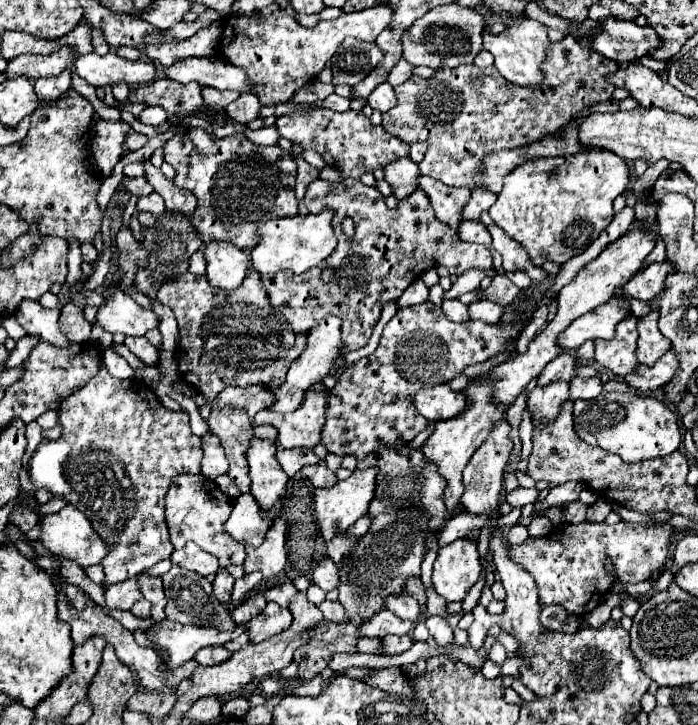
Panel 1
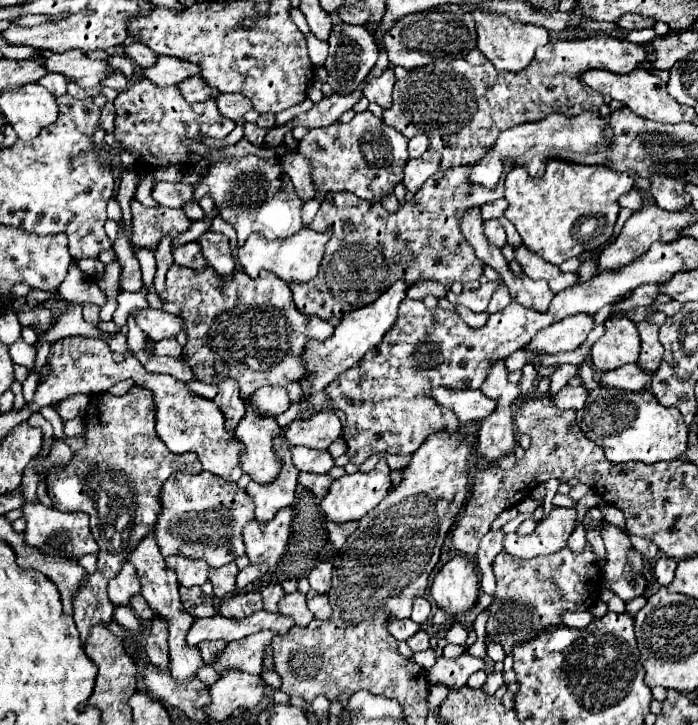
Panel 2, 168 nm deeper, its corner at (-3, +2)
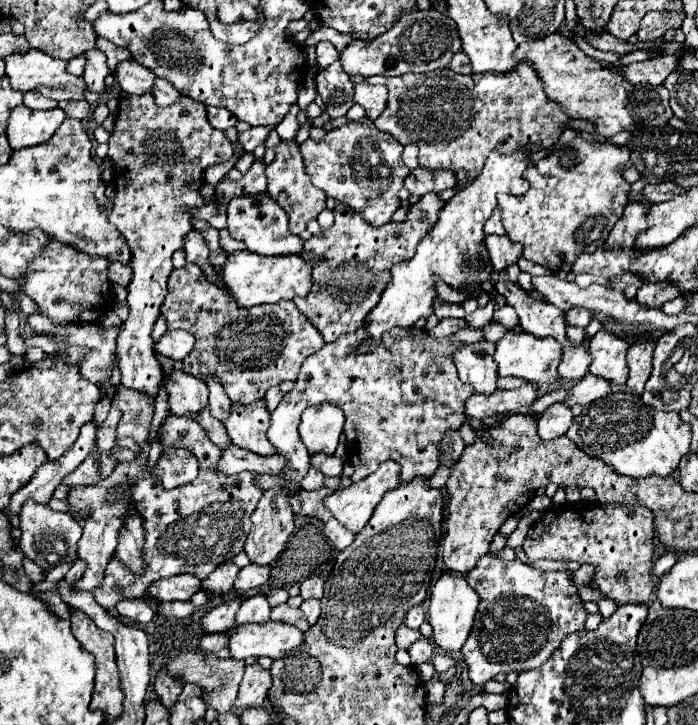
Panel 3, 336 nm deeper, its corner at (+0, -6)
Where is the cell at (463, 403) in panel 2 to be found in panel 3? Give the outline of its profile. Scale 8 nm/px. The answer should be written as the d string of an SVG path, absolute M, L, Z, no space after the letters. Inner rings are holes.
M523 384L513 390L495 390L493 394L473 394L467 400L465 414L477 420L501 416L501 414L515 414L523 406L531 406L537 400L537 386Z

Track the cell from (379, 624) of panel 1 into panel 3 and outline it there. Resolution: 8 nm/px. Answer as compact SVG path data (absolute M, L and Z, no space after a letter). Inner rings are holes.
M401 624L399 630L397 630L397 646L399 646L399 648L409 648L419 636L421 636L419 630L411 630L411 628L407 628L405 624Z

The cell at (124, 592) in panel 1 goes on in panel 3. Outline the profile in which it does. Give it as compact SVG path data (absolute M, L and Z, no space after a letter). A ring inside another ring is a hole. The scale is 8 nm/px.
M167 416L161 424L159 440L165 450L185 448L189 452L195 452L195 458L199 460L199 474L193 482L177 486L173 490L165 490L157 478L153 480L153 476L133 484L131 500L137 512L143 516L145 528L145 568L141 574L135 574L119 558L113 556L109 560L101 586L93 590L97 604L101 604L105 610L115 608L121 598L143 598L145 590L155 580L177 574L193 574L199 580L205 580L219 564L231 560L243 550L245 538L251 528L251 514L255 512L257 502L263 496L263 490L255 482L257 474L225 476L217 470L221 448L217 448L209 440L205 430L197 422L183 416ZM177 538L187 538L187 552L185 542L181 546L181 540ZM165 566L171 569L167 571Z

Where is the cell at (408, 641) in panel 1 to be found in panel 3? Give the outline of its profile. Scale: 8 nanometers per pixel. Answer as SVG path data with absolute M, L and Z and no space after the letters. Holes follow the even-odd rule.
M421 636L417 642L413 642L413 644L409 646L409 654L411 654L413 666L419 666L419 664L423 664L423 662L431 662L433 650L435 650L433 644L431 644L429 638L425 638L425 636Z

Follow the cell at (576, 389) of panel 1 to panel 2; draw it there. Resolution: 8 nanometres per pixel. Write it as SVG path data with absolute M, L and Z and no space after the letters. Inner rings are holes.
M564 386L554 398L558 408L574 408L580 410L588 398L590 390L586 390L584 386Z

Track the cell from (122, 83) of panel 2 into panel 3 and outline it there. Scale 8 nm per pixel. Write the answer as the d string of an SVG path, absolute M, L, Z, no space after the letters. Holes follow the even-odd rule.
M91 48L91 50L85 50L83 52L85 56L85 70L83 70L83 80L87 84L87 88L95 94L103 94L107 92L107 86L105 86L105 76L109 74L109 68L107 68L107 62L105 62L105 54L97 48Z

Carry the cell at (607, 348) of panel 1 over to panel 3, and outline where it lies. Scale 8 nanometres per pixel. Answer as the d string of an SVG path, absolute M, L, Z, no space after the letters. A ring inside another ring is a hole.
M599 330L589 340L589 352L593 354L593 364L589 372L609 380L611 384L623 386L627 380L627 348L629 344L625 344L625 340L619 340L617 336L609 336L609 332Z

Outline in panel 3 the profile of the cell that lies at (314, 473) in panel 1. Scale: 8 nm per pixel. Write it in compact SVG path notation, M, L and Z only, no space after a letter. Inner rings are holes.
M319 488L319 490L301 490L291 496L291 508L293 514L299 518L319 518L321 522L327 522L331 518L331 512L325 508L323 498L329 496L331 488Z

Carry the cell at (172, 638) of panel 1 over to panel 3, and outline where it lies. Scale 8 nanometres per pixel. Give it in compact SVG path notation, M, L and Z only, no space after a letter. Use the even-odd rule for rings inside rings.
M267 622L267 624L245 624L233 630L229 640L229 650L235 660L261 658L269 656L271 660L283 658L289 650L301 646L305 634L285 622Z

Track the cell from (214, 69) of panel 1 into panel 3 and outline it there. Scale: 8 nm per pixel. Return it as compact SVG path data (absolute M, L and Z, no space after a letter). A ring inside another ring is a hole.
M125 60L117 64L113 76L117 78L117 84L121 86L123 92L129 94L147 94L149 88L153 86L153 72L147 72L147 68L141 68L135 60Z

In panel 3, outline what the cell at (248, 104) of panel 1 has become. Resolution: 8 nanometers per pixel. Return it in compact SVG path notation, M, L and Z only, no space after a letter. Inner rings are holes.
M207 106L207 118L209 118L211 126L217 128L217 130L227 130L227 128L237 124L237 118L229 110L225 110L225 108Z

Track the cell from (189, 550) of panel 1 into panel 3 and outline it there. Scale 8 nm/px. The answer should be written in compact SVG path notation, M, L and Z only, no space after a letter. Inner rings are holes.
M171 576L153 582L147 588L147 596L157 602L171 602L171 600L189 600L197 590L201 588L201 582L195 576Z

